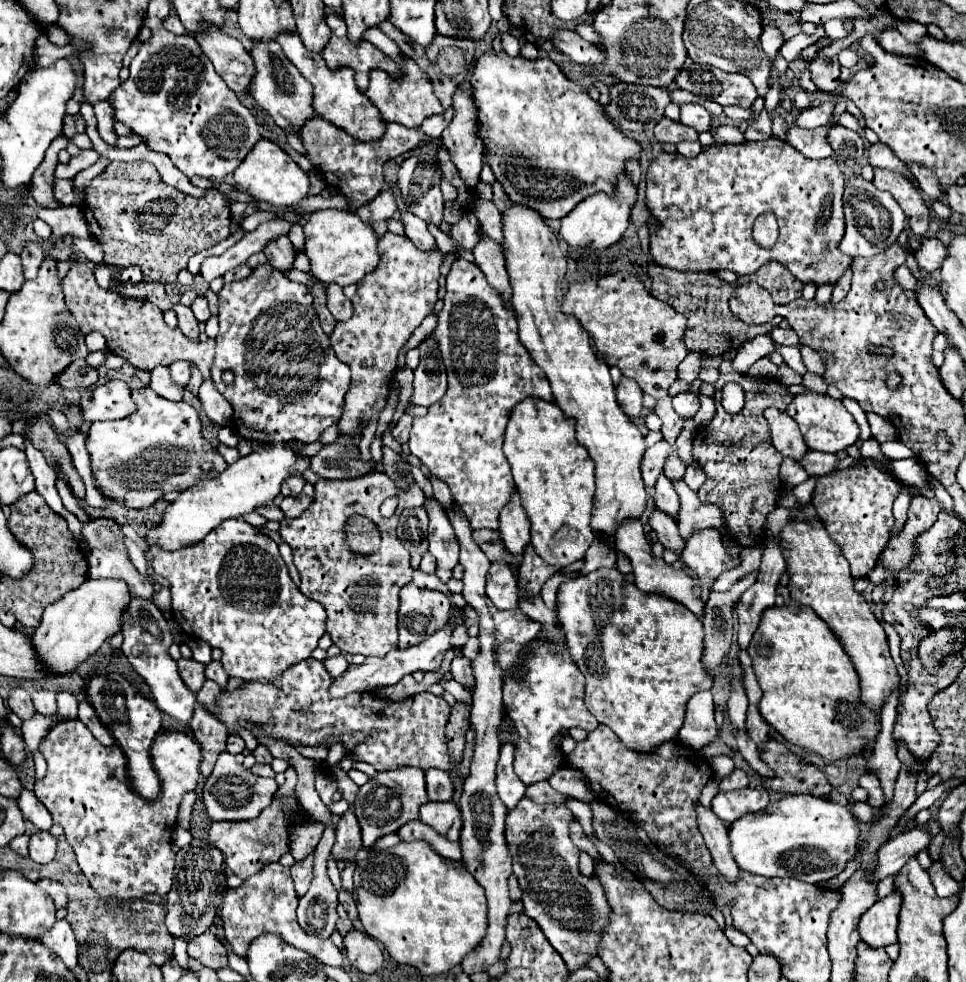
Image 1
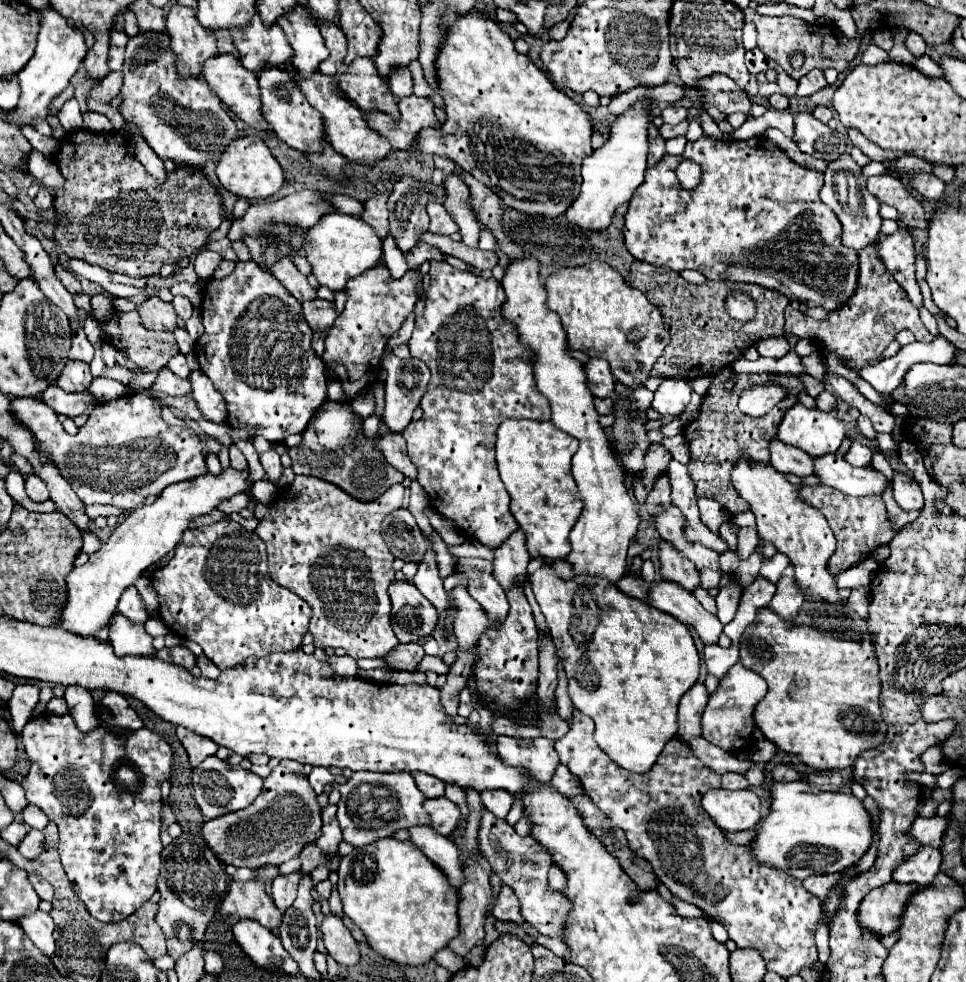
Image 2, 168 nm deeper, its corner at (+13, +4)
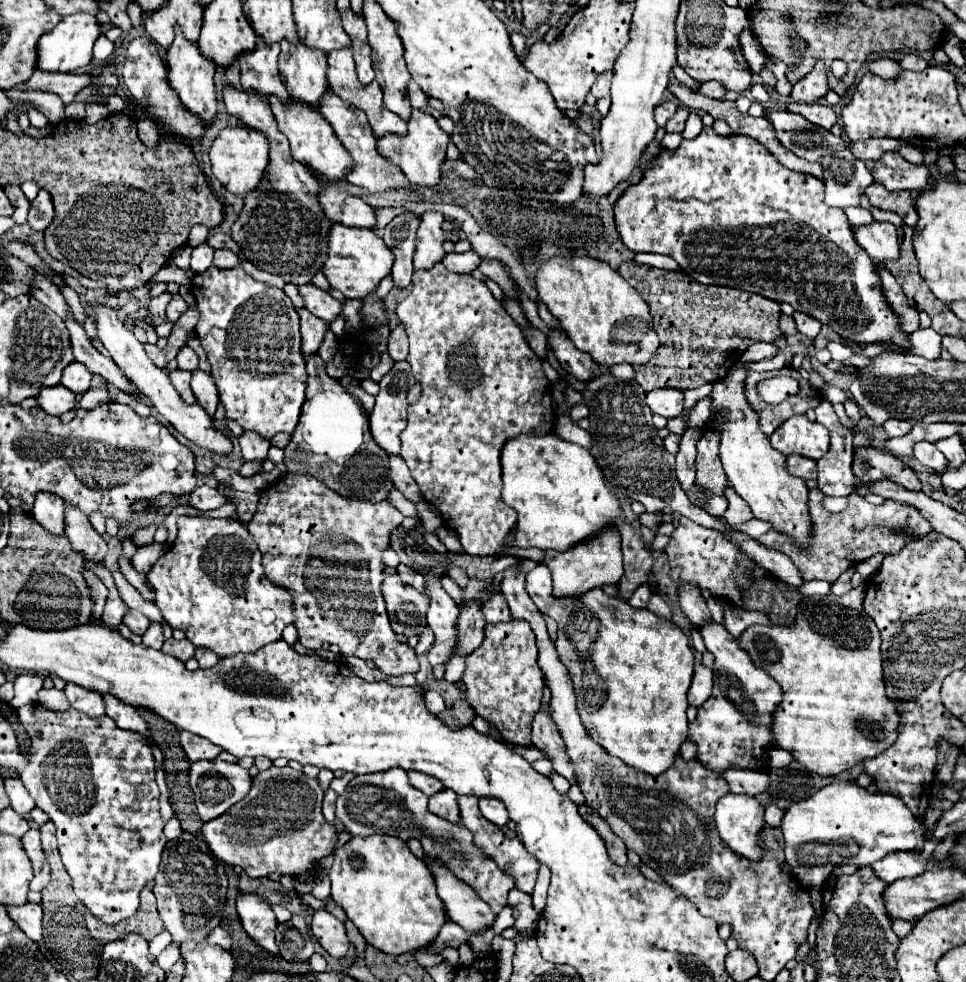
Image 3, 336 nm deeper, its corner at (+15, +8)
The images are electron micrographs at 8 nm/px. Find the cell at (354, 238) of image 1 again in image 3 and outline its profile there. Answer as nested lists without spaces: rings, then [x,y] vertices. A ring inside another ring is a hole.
[[[333,224],[329,234],[329,256],[323,266],[323,274],[327,276],[331,288],[339,290],[345,298],[365,298],[379,286],[385,276],[391,274],[393,260],[393,252],[373,230]]]

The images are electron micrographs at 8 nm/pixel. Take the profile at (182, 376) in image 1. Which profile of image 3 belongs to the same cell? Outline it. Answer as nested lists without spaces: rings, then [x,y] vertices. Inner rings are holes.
[[[189,346],[181,348],[181,352],[177,354],[177,362],[179,362],[179,368],[181,368],[181,370],[195,372],[195,370],[199,368],[199,358],[197,358],[197,354],[195,354]]]

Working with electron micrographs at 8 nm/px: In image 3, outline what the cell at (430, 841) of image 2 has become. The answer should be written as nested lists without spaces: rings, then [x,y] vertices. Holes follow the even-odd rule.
[[[435,862],[431,870],[435,876],[437,894],[445,904],[445,912],[455,924],[469,932],[483,932],[493,926],[497,914],[477,896],[477,892],[473,892],[473,888],[457,880],[453,872],[439,862]]]

